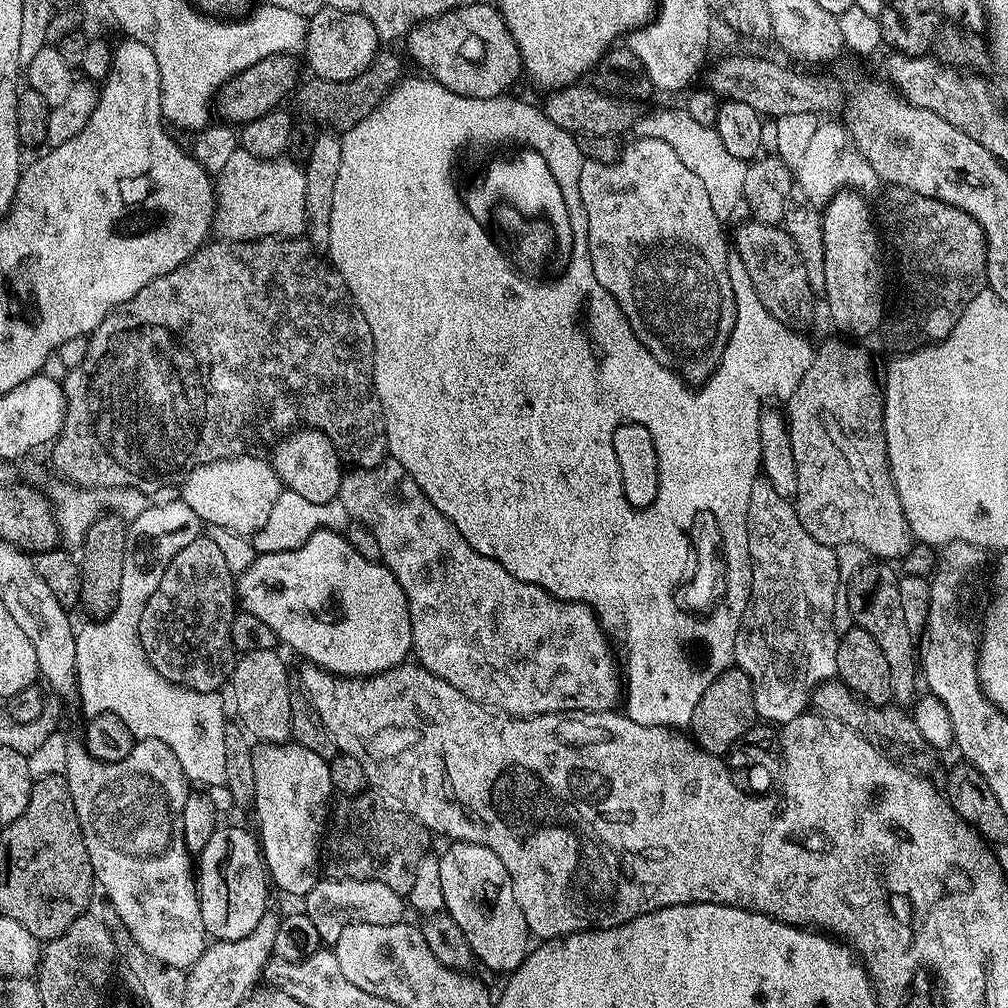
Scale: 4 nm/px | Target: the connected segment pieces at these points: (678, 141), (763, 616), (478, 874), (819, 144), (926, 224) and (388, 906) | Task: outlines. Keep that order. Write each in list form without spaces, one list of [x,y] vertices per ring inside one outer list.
[[[693,120],[692,124],[688,124],[688,128],[640,128],[634,124],[632,130],[639,139],[660,140],[674,147],[678,158],[681,158],[682,162],[701,179],[710,197],[714,214],[722,222],[727,221],[727,217],[737,205],[741,205],[748,170],[747,163],[745,159],[733,153],[718,135],[715,127],[703,127],[700,122]]]
[[[757,478],[750,490],[750,506],[748,507],[748,556],[752,559],[752,599],[750,601],[750,615],[742,624],[742,642],[736,645],[735,659],[745,665],[753,664],[755,679],[758,681],[756,690],[756,714],[761,721],[773,720],[776,724],[787,726],[797,720],[804,712],[809,710],[810,692],[814,686],[823,684],[825,680],[831,680],[837,675],[836,654],[838,645],[838,633],[834,627],[834,621],[838,611],[836,595],[840,592],[840,564],[829,545],[818,542],[804,528],[800,521],[800,515],[796,512],[795,503],[789,497],[783,496],[774,488],[767,478]]]
[[[454,840],[447,846],[438,856],[446,913],[461,928],[477,961],[480,959],[492,972],[515,972],[530,951],[530,933],[502,858],[473,840]]]
[[[820,122],[817,130],[811,138],[811,143],[806,149],[806,154],[803,154],[795,165],[794,180],[800,188],[804,191],[803,199],[809,204],[817,206],[827,206],[834,197],[839,195],[840,192],[845,191],[849,186],[856,186],[856,183],[863,178],[864,175],[869,175],[870,168],[866,163],[863,156],[856,151],[856,145],[852,143],[851,136],[848,135],[848,129],[843,123],[826,124]]]
[[[895,186],[887,189],[888,193],[880,200],[880,205],[875,205],[874,216],[878,221],[879,231],[884,232],[886,239],[892,243],[892,248],[896,251],[896,260],[900,263],[900,280],[904,283],[904,309],[901,310],[900,316],[896,316],[892,320],[892,325],[888,328],[888,336],[892,339],[892,344],[901,353],[914,352],[917,348],[922,348],[930,344],[939,344],[940,341],[945,340],[947,336],[952,333],[954,326],[960,321],[960,316],[964,313],[964,309],[968,307],[968,304],[973,300],[979,292],[985,291],[986,285],[989,283],[990,277],[988,271],[984,268],[984,250],[983,241],[980,240],[980,229],[976,228],[976,225],[972,224],[968,218],[960,216],[958,212],[952,211],[952,208],[944,207],[943,204],[932,203],[930,200],[921,199],[921,195],[918,192],[911,192],[908,188],[897,188]]]
[[[320,878],[317,879],[316,885],[309,890],[308,895],[303,897],[302,908],[308,913],[310,922],[314,922],[321,941],[325,945],[334,946],[340,937],[340,929],[355,920],[380,926],[401,923],[405,919],[406,900],[401,893],[377,880]]]

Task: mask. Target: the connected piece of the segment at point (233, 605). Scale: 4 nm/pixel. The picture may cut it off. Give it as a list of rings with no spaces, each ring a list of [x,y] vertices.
[[[201,534],[194,538],[194,542],[182,546],[182,550],[178,550],[178,554],[174,554],[170,566],[166,566],[166,574],[162,574],[162,582],[158,582],[158,587],[154,590],[154,594],[150,594],[150,598],[146,602],[146,606],[142,612],[142,618],[140,619],[140,640],[144,643],[145,653],[150,654],[151,659],[155,661],[161,669],[167,670],[173,677],[179,678],[187,687],[193,688],[194,691],[201,694],[209,694],[208,692],[214,691],[223,680],[225,683],[226,668],[224,672],[224,663],[228,660],[228,652],[231,653],[233,651],[232,639],[230,638],[230,626],[237,611],[238,597],[234,591],[234,573],[232,569],[229,568],[226,557],[222,554],[221,547],[219,547],[208,534]]]

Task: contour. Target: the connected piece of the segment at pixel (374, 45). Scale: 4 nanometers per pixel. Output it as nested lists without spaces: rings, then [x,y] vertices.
[[[321,7],[322,10],[308,21],[306,49],[312,55],[312,68],[322,80],[349,80],[362,74],[377,59],[382,41],[370,18],[360,12]]]

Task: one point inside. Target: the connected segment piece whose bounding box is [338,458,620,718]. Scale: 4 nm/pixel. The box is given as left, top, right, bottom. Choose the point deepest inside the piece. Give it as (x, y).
(529, 652)

